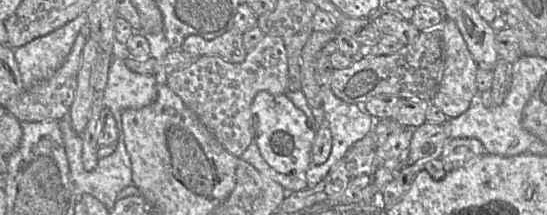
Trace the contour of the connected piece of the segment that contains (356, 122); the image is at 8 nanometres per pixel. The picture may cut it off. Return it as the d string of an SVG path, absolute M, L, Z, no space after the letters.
M328 85L321 86L322 107L325 117L329 122L332 135L332 149L328 159L321 165L312 164L304 173L308 188L315 186L323 180L332 168L353 146L353 144L364 138L372 127L372 117L368 113L362 112L356 104L347 103L338 98Z

